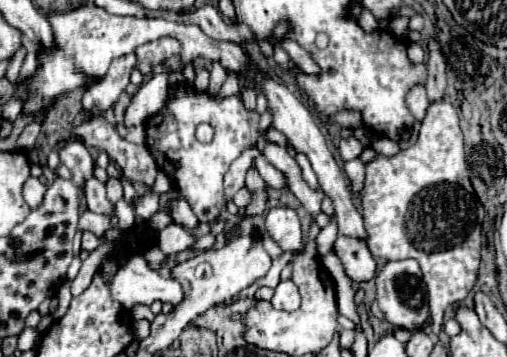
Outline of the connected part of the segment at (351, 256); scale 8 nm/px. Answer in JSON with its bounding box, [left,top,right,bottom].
[334,236,376,282]

